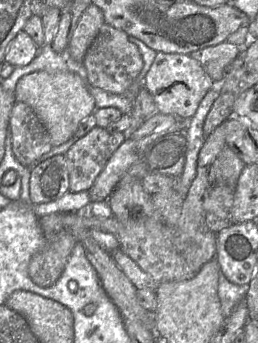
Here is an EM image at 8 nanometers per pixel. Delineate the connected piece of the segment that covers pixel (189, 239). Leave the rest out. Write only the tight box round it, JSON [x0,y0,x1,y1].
[39,121,226,284]

